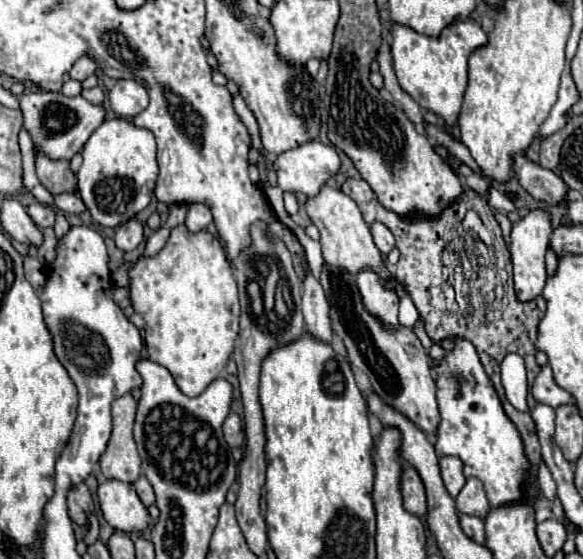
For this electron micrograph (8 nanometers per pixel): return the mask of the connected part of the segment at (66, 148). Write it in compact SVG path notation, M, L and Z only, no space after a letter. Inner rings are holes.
M35 92L25 94L19 100L23 112L23 128L29 132L35 150L49 160L71 160L105 120L103 106L95 106L83 96L65 98L59 92Z

